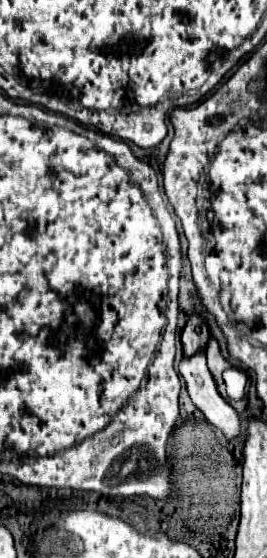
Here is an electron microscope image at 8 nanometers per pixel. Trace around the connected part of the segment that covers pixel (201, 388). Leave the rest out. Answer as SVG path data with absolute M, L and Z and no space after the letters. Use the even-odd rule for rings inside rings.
M198 351L192 357L180 361L180 375L186 381L188 395L194 405L204 413L204 417L218 429L224 431L228 439L240 435L240 421L236 409L220 395L214 377L206 365L206 353Z

